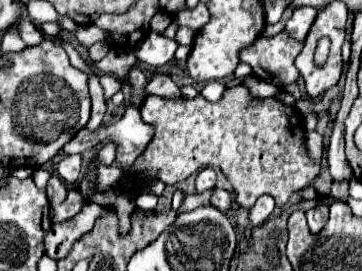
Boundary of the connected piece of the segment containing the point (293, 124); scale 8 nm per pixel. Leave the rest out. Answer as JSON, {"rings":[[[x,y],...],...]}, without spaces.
{"rings":[[[245,85],[225,89],[223,97],[217,103],[203,99],[201,95],[197,95],[195,99],[185,99],[185,97],[167,99],[167,97],[147,95],[145,103],[141,105],[139,111],[141,111],[141,119],[155,127],[153,139],[149,141],[145,151],[137,157],[137,161],[129,169],[123,169],[117,163],[105,165],[99,159],[95,159],[97,173],[95,173],[95,177],[91,177],[91,181],[95,183],[95,191],[121,189],[123,195],[135,197],[137,193],[141,193],[141,183],[147,179],[159,179],[165,185],[175,185],[175,183],[187,179],[189,175],[197,173],[201,167],[211,165],[211,167],[221,167],[223,175],[233,185],[235,203],[239,207],[245,207],[245,209],[253,207],[257,197],[261,197],[265,193],[275,199],[277,207],[283,207],[295,191],[311,185],[321,171],[319,163],[311,161],[305,151],[305,145],[303,145],[305,125],[303,125],[301,111],[295,107],[289,107],[273,97],[271,99],[255,99],[255,97],[251,97],[251,93]]]}

